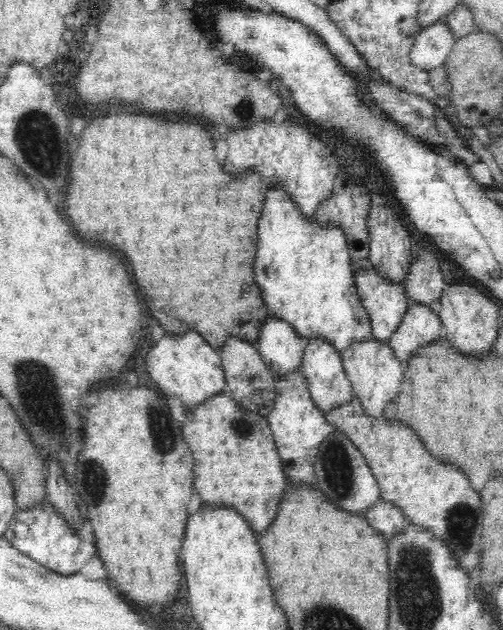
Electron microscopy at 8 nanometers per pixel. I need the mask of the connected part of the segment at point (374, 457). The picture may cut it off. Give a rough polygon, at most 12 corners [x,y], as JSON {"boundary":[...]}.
{"boundary":[[354,394],[328,422],[362,452],[379,496],[481,563],[483,507],[464,469]]}

